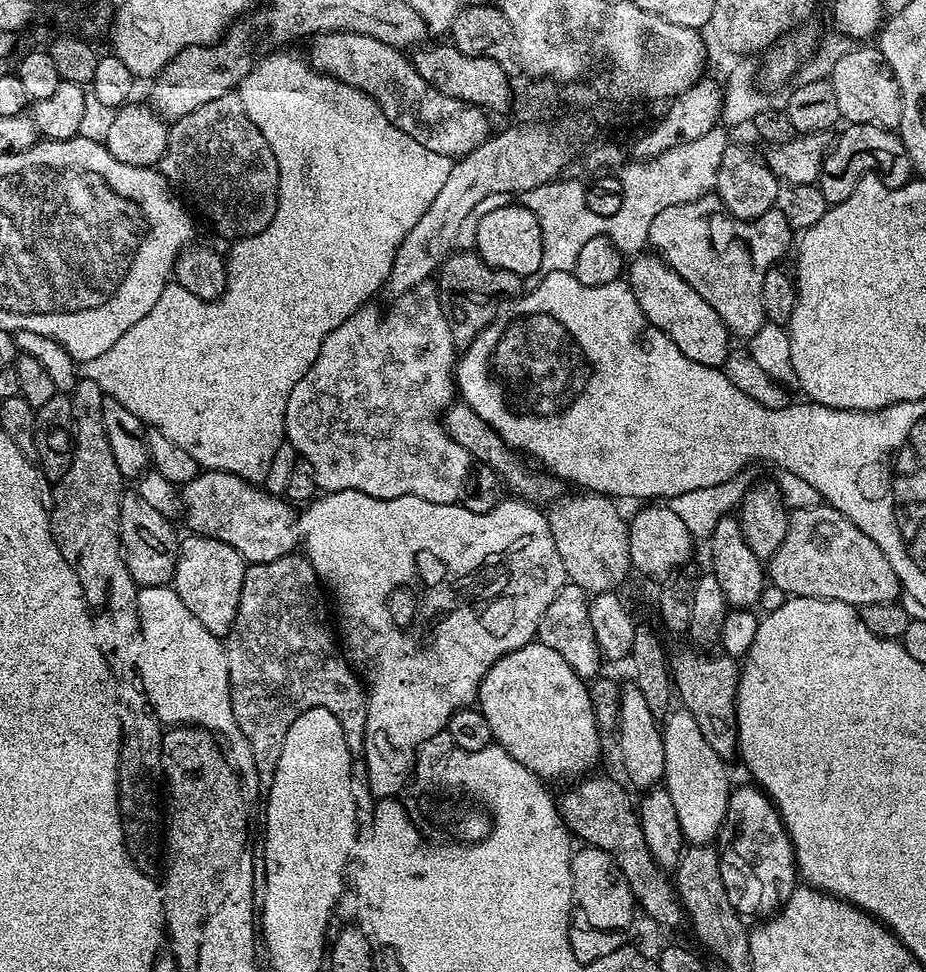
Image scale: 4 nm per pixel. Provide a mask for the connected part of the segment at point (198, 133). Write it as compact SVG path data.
M233 90L222 94L222 98L214 98L214 102L206 102L206 106L198 106L198 110L175 121L168 129L166 154L162 154L158 171L187 201L191 211L197 217L200 215L218 235L225 236L228 242L256 236L262 230L266 230L266 226L270 226L274 218L280 193L278 162L266 138L262 138L258 126L250 122L250 114L246 114L246 106L242 106L239 91Z

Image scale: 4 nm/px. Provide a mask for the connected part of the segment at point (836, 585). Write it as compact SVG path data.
M827 502L791 509L782 546L766 562L766 576L788 598L813 596L859 606L891 604L902 596L900 579L886 554Z

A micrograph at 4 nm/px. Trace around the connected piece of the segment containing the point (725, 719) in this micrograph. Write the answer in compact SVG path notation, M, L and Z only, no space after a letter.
M703 651L676 652L670 656L670 671L675 695L682 708L694 716L703 737L720 757L737 755L736 687L740 681L740 664L733 657L717 654L703 656Z

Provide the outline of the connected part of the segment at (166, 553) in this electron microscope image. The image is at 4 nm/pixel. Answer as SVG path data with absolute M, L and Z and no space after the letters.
M135 490L125 491L120 497L120 545L126 558L126 570L140 588L162 588L176 579L176 559L180 553L181 537L176 536L177 525L166 519L158 510L153 510Z

